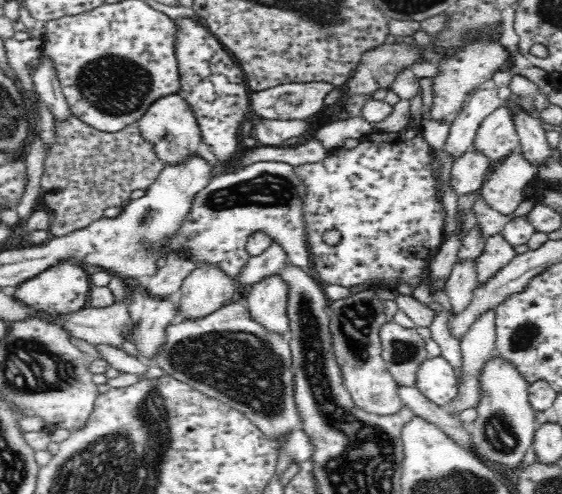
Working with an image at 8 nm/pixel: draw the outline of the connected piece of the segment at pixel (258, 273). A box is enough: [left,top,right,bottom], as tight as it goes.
[238,240,287,286]

